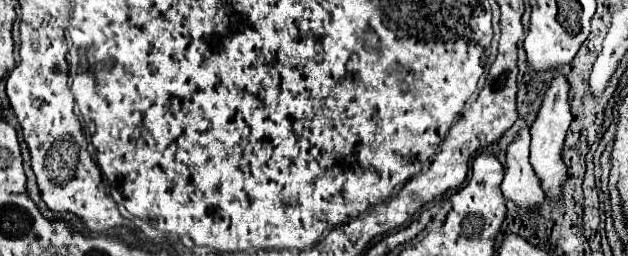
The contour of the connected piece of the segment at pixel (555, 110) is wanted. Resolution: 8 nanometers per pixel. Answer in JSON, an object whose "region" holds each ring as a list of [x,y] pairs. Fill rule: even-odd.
{"region":[[[556,74],[544,94],[544,100],[542,100],[542,106],[538,110],[538,118],[536,122],[532,124],[530,128],[530,134],[532,134],[532,146],[530,146],[530,162],[536,170],[536,174],[540,176],[542,180],[542,188],[544,192],[558,200],[560,194],[562,194],[562,186],[566,182],[566,166],[562,162],[562,146],[564,146],[564,136],[568,132],[568,126],[572,122],[572,112],[570,112],[570,102],[568,102],[568,90],[570,90],[570,84],[568,84],[568,78],[564,74]]]}

